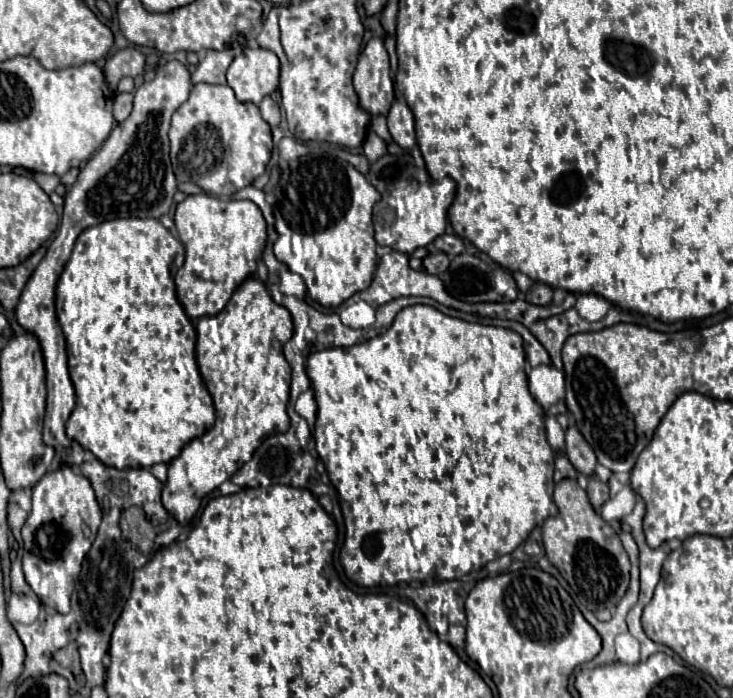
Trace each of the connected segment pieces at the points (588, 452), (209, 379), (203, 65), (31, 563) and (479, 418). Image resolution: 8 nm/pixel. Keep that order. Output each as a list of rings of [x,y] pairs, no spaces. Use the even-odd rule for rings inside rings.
[[[571,426],[565,432],[565,442],[567,442],[567,448],[565,448],[567,458],[571,460],[575,470],[585,474],[587,478],[591,478],[595,474],[597,458],[595,458],[595,452],[591,450],[591,446],[585,442],[585,438],[581,436],[581,432],[575,426]]]
[[[257,278],[245,280],[229,304],[215,318],[199,318],[197,324],[197,366],[203,376],[203,382],[215,404],[215,424],[209,434],[195,438],[189,442],[181,454],[169,462],[167,482],[163,486],[163,506],[165,510],[181,524],[187,526],[197,510],[201,508],[201,498],[219,488],[225,480],[229,480],[245,462],[251,460],[253,452],[259,448],[263,438],[271,434],[281,434],[289,430],[287,416],[287,400],[289,400],[289,382],[291,382],[291,366],[283,356],[283,344],[293,336],[293,322],[287,308],[275,304],[271,294],[263,282]]]
[[[207,50],[201,56],[201,62],[197,66],[197,70],[191,76],[193,84],[199,82],[207,82],[207,84],[225,84],[225,70],[229,68],[229,64],[233,62],[237,50],[223,50],[223,52],[215,52],[215,50]]]
[[[59,464],[49,470],[33,488],[33,510],[23,526],[23,572],[27,584],[45,606],[67,614],[69,596],[81,571],[81,562],[91,548],[99,522],[101,508],[97,504],[91,482],[77,474],[69,464]]]
[[[407,306],[407,308],[403,308],[403,310],[401,310],[401,312],[399,312],[399,314],[397,314],[397,316],[395,316],[395,320],[393,320],[393,324],[391,324],[391,328],[389,328],[389,330],[387,330],[387,332],[383,332],[383,334],[379,334],[379,336],[377,336],[377,338],[371,338],[371,340],[367,340],[367,342],[361,342],[361,344],[355,344],[355,346],[349,346],[349,348],[327,348],[327,350],[321,350],[321,352],[315,352],[315,354],[311,354],[311,356],[309,356],[309,360],[307,360],[307,376],[309,376],[309,380],[311,380],[311,388],[313,388],[313,392],[315,392],[315,402],[317,402],[317,420],[315,420],[315,426],[313,426],[313,436],[315,436],[315,442],[317,442],[317,446],[315,446],[315,448],[317,448],[317,452],[319,452],[319,458],[321,458],[321,460],[323,460],[323,464],[325,464],[325,468],[327,468],[327,474],[329,474],[329,480],[331,480],[331,484],[333,484],[333,486],[335,486],[335,490],[337,490],[337,486],[339,486],[339,492],[337,492],[337,494],[339,494],[339,502],[341,502],[341,512],[343,512],[343,520],[345,520],[345,542],[343,542],[343,548],[341,548],[341,554],[339,554],[339,560],[341,560],[341,564],[343,564],[343,568],[345,568],[345,574],[347,574],[347,578],[349,578],[349,580],[353,580],[353,582],[355,582],[355,584],[359,584],[359,586],[385,586],[385,584],[389,584],[389,586],[393,586],[393,584],[401,584],[401,582],[411,582],[411,580],[429,580],[429,578],[443,578],[443,580],[455,580],[455,578],[461,578],[461,576],[465,576],[465,574],[469,574],[469,572],[471,572],[471,570],[479,570],[479,568],[481,568],[481,566],[485,566],[485,564],[487,564],[487,562],[491,562],[491,560],[495,560],[495,558],[499,558],[499,556],[503,556],[503,554],[511,554],[511,552],[513,552],[513,550],[515,550],[515,548],[517,548],[517,546],[519,546],[519,544],[521,544],[521,542],[525,542],[525,538],[527,538],[527,536],[529,536],[529,532],[531,532],[531,530],[533,530],[533,528],[535,528],[535,526],[537,526],[537,524],[541,524],[541,522],[543,522],[543,520],[545,520],[545,518],[549,518],[549,516],[553,516],[553,514],[555,514],[555,512],[557,512],[557,506],[555,506],[555,504],[553,504],[553,498],[551,498],[551,488],[549,488],[549,486],[551,486],[551,484],[553,484],[553,482],[551,482],[551,480],[553,480],[553,470],[555,470],[555,452],[553,452],[553,448],[551,448],[551,446],[549,446],[549,442],[547,442],[547,438],[545,438],[545,422],[543,422],[543,416],[545,416],[545,410],[543,410],[543,408],[541,408],[541,406],[539,406],[539,404],[537,404],[537,402],[535,402],[535,398],[531,398],[531,392],[529,392],[529,386],[527,386],[527,374],[525,374],[525,350],[523,350],[523,338],[521,338],[521,336],[519,336],[519,334],[517,334],[517,332],[513,332],[513,330],[507,330],[507,328],[497,328],[497,326],[483,326],[483,324],[473,324],[473,322],[465,322],[465,320],[459,320],[459,318],[451,318],[451,316],[445,316],[445,314],[441,314],[441,312],[439,312],[439,310],[437,310],[437,308],[433,308],[433,306]]]

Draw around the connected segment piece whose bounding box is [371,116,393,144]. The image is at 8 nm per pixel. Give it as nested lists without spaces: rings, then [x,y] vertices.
[[[377,116],[377,118],[371,122],[371,128],[373,128],[387,144],[393,142],[393,140],[391,140],[391,134],[389,134],[389,130],[387,130],[387,122],[383,120],[383,116]]]

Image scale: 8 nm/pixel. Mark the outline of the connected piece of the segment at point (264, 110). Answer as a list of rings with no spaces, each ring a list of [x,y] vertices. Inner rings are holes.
[[[265,96],[265,98],[261,100],[259,110],[261,110],[263,120],[265,120],[265,122],[267,122],[271,128],[279,126],[279,106],[277,106],[277,104],[271,100],[271,96]]]

